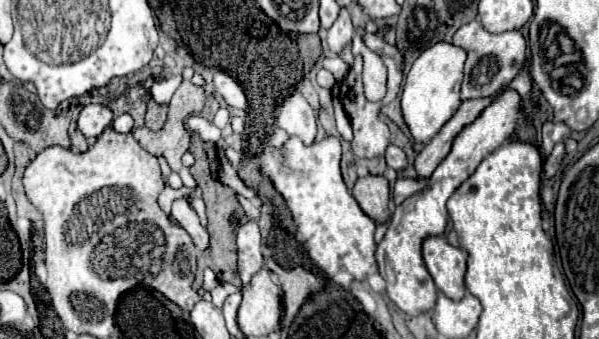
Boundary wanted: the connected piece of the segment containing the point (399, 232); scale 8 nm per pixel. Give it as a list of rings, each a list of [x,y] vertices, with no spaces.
[[[501,90],[499,96],[491,106],[483,110],[483,114],[469,126],[465,126],[459,136],[453,142],[453,148],[449,156],[435,168],[431,174],[429,184],[407,198],[403,204],[399,204],[389,220],[389,228],[385,238],[377,244],[377,264],[379,274],[387,280],[387,294],[389,298],[409,316],[419,316],[435,306],[437,300],[437,288],[433,284],[431,274],[425,268],[423,256],[421,256],[421,242],[427,236],[441,236],[447,226],[447,200],[451,194],[475,172],[475,168],[481,164],[481,160],[491,154],[495,148],[499,148],[513,132],[515,122],[521,118],[519,110],[519,96],[515,90]]]

